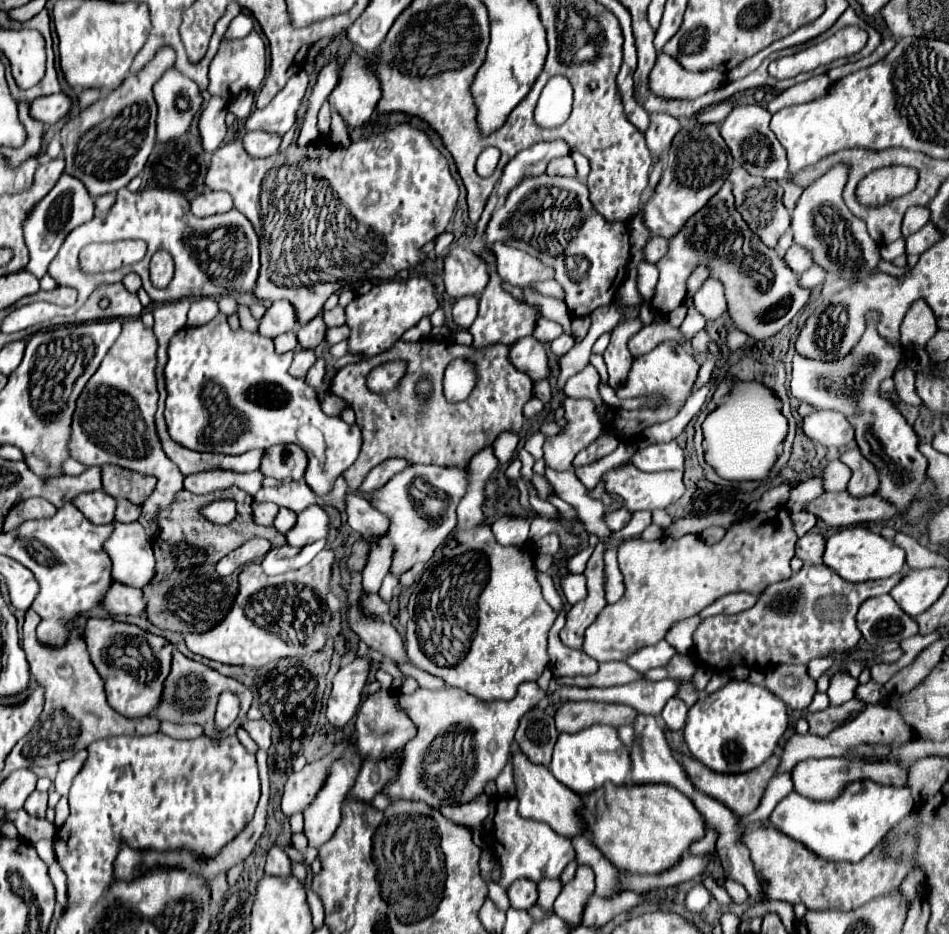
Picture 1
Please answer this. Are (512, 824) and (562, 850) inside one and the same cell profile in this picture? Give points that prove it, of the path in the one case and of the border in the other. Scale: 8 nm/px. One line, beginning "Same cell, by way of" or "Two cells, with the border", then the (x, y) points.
Same cell, by way of (533, 838), (541, 840), (550, 840)

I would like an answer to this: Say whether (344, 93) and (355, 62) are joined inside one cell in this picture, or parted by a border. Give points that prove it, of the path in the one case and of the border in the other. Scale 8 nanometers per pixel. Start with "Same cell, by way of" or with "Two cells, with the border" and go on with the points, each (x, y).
Same cell, by way of (349, 78)

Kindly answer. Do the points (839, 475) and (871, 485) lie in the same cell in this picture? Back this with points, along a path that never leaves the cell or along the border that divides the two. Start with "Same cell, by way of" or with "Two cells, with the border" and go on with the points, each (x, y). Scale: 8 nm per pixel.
Two cells, with the border (838, 460), (840, 460), (844, 465), (847, 465), (847, 468), (850, 468), (851, 471), (851, 477), (848, 481), (846, 491)

